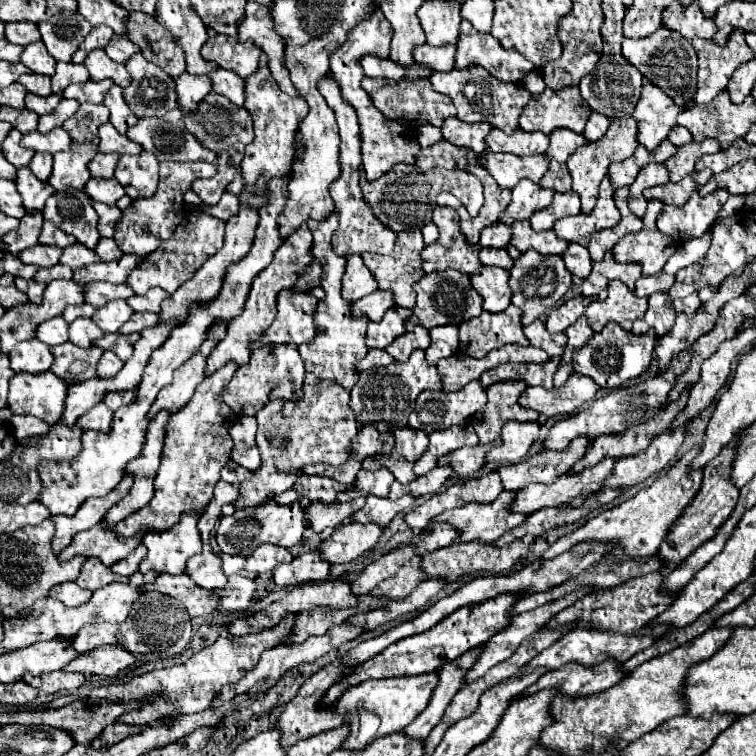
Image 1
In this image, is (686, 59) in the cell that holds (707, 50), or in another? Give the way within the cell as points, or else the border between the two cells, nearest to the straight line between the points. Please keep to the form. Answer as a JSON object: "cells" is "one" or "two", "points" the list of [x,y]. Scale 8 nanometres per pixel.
{"cells":"two","points":[[692,40],[692,44],[695,48],[699,64],[698,83],[696,86],[694,104]]}

